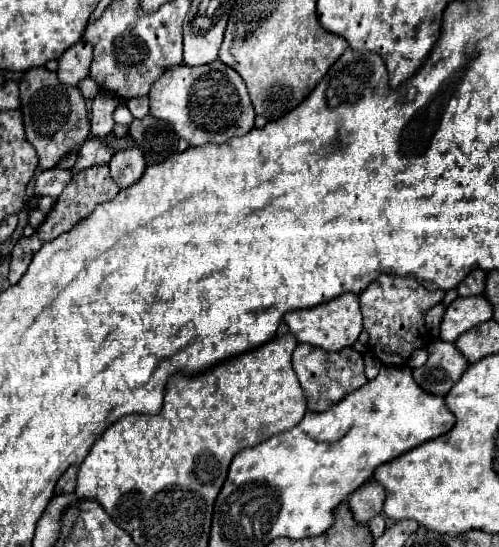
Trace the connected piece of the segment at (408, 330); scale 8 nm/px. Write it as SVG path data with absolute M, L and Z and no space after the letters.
M380 276L362 294L360 306L364 314L364 330L370 336L370 350L376 358L388 366L406 366L410 354L418 348L426 348L424 340L424 314L428 308L440 304L444 290L426 290L420 282L402 276Z

